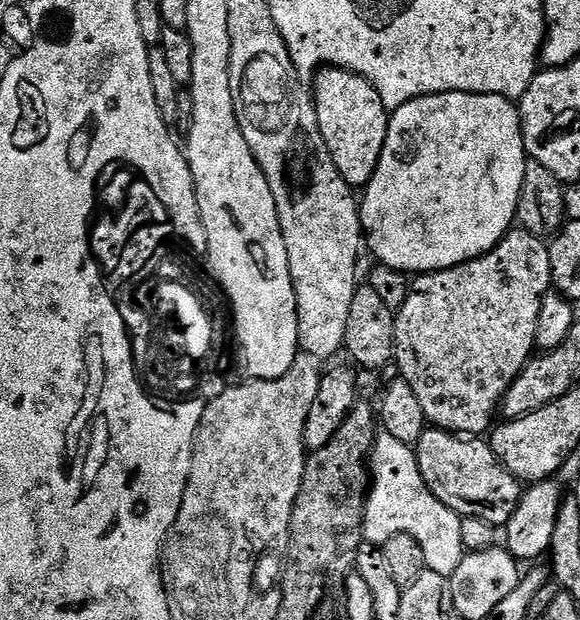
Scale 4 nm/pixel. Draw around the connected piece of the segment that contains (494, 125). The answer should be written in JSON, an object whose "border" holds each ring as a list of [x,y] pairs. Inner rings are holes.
{"border":[[[440,92],[434,96],[420,96],[403,106],[399,106],[389,117],[389,134],[383,148],[379,166],[369,184],[363,189],[359,200],[361,210],[361,227],[367,248],[378,256],[384,267],[392,268],[402,274],[428,274],[441,272],[445,268],[454,268],[466,264],[477,256],[492,252],[514,227],[521,207],[521,192],[525,188],[525,166],[527,153],[525,139],[521,129],[521,113],[518,105],[512,100],[495,94],[471,94],[470,92]]]}

